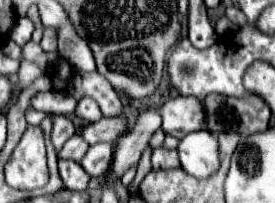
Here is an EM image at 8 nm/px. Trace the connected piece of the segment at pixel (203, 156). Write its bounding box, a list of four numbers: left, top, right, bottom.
[177,129,219,179]

